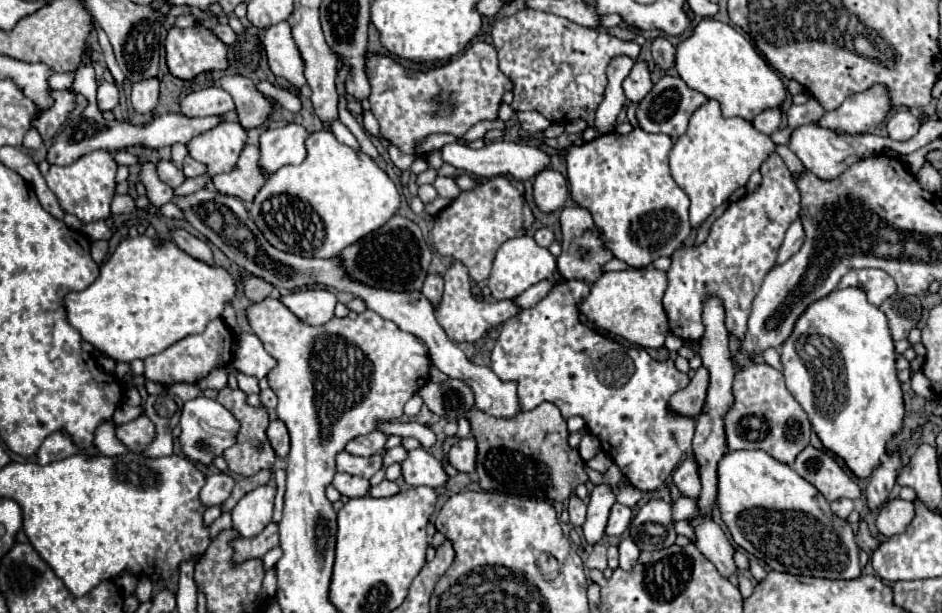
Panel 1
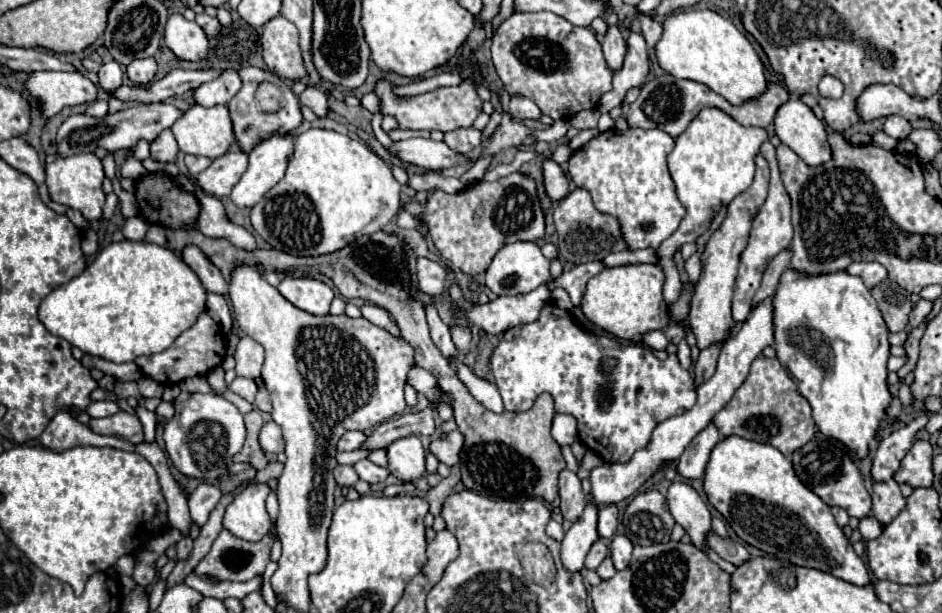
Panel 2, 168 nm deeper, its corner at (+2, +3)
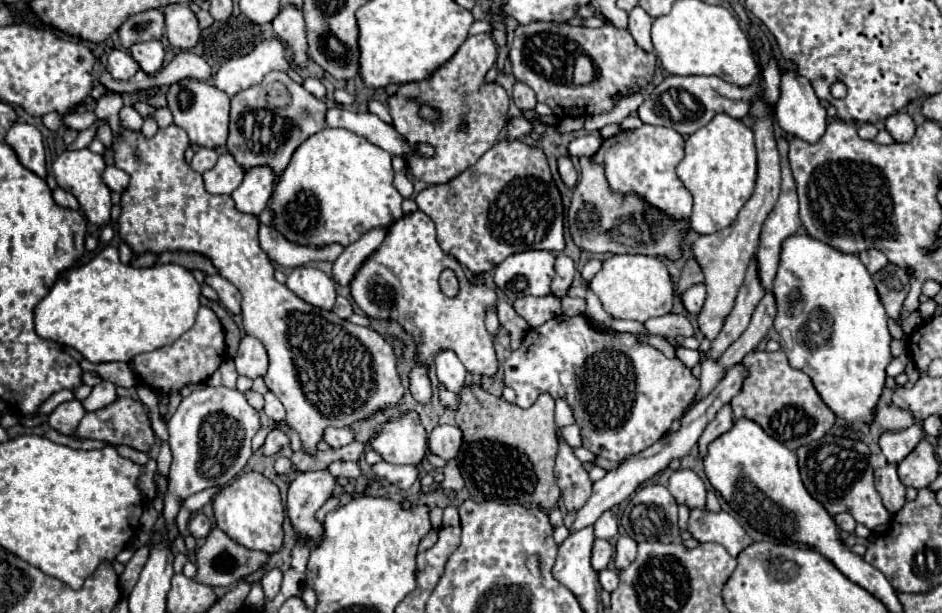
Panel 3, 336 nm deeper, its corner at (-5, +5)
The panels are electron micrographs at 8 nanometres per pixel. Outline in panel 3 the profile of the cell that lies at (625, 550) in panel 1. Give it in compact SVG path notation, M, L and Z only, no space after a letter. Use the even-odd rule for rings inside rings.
M621 536L621 538L617 540L617 546L615 546L613 566L615 566L617 570L627 568L627 566L635 560L635 554L637 554L637 544L635 544L635 540L631 540L629 536Z

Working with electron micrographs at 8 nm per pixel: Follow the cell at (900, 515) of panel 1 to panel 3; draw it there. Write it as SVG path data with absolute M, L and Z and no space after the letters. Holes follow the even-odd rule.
M887 464L887 466L875 470L875 486L883 498L885 508L891 514L897 514L905 506L905 486L901 484L901 480L897 476L895 464Z

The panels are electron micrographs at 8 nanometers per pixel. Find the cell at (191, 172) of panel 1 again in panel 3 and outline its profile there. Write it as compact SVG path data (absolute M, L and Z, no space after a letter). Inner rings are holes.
M199 148L199 150L195 152L195 156L191 158L191 168L193 168L195 172L203 174L203 172L211 170L211 168L215 166L215 162L217 162L217 152L215 152L215 150Z

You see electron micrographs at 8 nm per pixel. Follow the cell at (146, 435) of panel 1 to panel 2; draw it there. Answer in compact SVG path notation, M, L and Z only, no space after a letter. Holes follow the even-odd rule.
M118 412L114 416L108 418L92 418L90 420L90 428L96 434L108 434L108 436L118 436L124 438L132 444L138 444L144 440L144 432L142 432L142 422L128 412Z

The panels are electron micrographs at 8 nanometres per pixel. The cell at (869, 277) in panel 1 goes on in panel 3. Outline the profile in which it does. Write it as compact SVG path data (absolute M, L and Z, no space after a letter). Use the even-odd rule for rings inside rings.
M869 248L869 250L861 252L859 258L861 258L861 262L865 264L865 268L867 268L871 274L877 272L877 270L881 270L881 268L887 264L887 256L885 256L883 252L875 250L875 248Z

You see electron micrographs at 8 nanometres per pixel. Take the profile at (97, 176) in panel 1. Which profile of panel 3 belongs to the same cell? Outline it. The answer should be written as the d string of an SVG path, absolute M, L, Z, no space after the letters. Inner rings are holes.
M75 150L75 152L63 152L55 162L53 162L53 168L51 168L51 174L55 176L57 184L71 192L77 200L79 200L79 206L81 206L81 212L85 214L85 218L95 224L95 226L105 226L109 222L109 212L111 212L111 192L109 188L103 184L101 180L101 174L105 170L105 162L103 162L103 156L99 154L93 154L91 150Z

